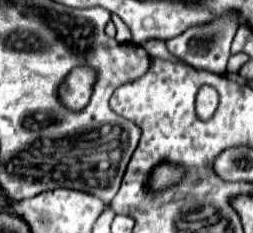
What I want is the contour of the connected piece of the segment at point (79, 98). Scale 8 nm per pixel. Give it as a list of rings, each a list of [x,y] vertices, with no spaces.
[[[79,66],[77,72],[69,72],[69,76],[59,86],[59,100],[71,112],[81,110],[89,104],[89,96],[93,92],[93,84],[97,82],[95,68]]]

